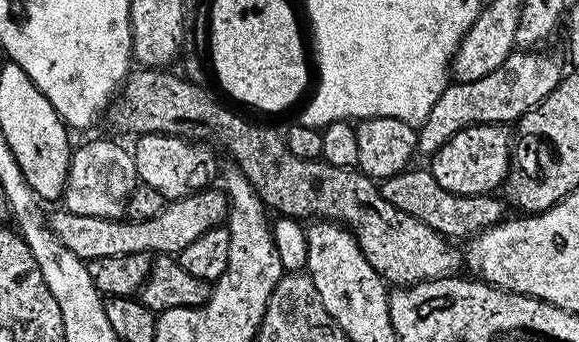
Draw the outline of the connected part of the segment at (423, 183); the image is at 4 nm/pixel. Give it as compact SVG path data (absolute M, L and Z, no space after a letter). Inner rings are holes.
M411 166L405 172L396 174L392 178L381 181L380 191L384 202L392 202L396 210L404 210L404 214L412 214L420 222L424 222L432 230L436 230L441 236L455 238L469 238L479 232L490 228L503 219L503 201L497 195L461 196L452 194L432 178L432 174L425 168Z

